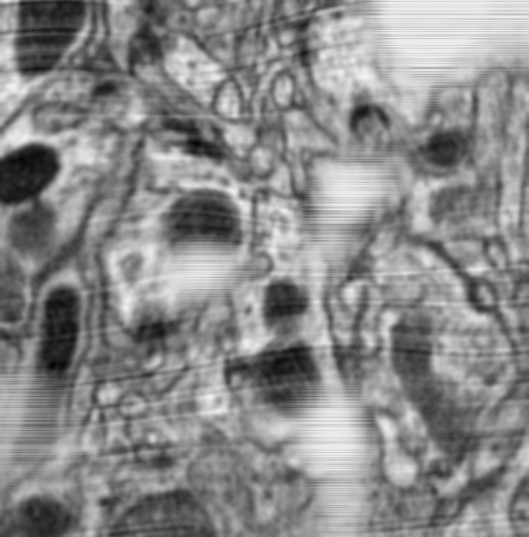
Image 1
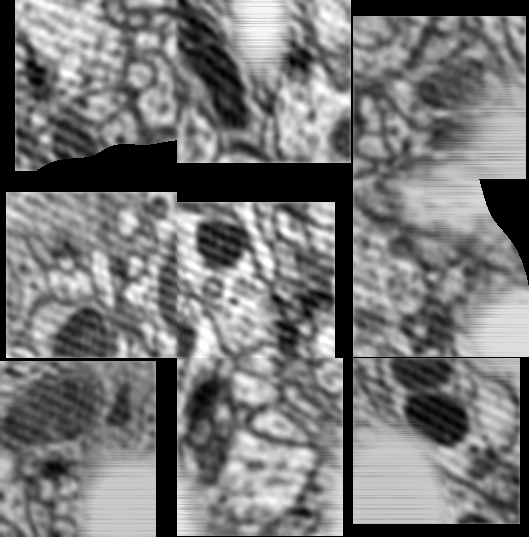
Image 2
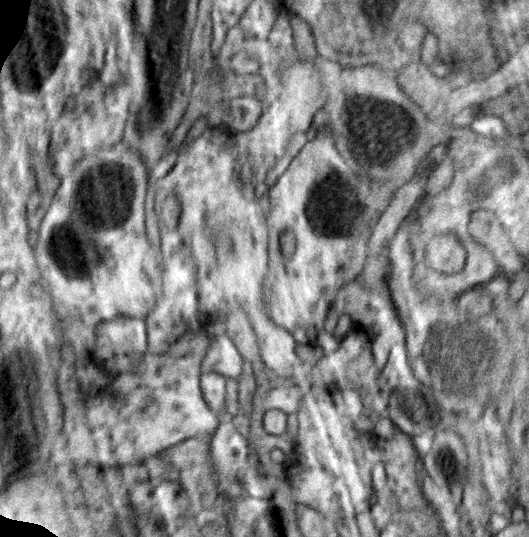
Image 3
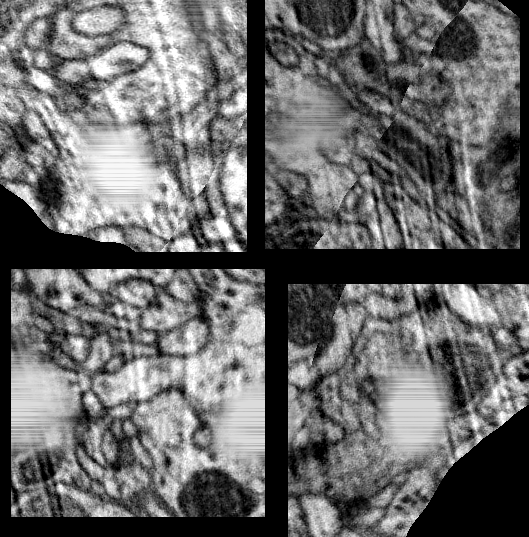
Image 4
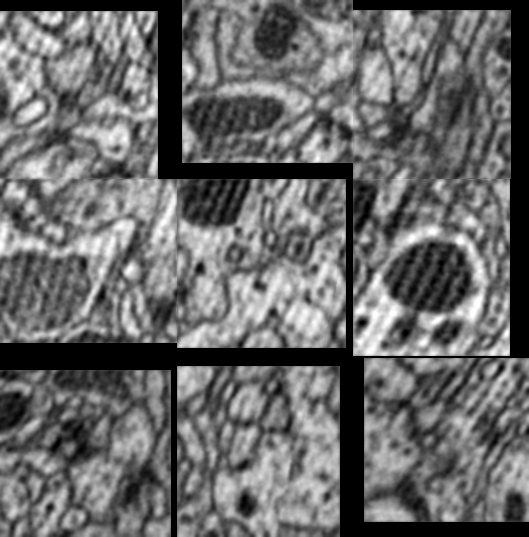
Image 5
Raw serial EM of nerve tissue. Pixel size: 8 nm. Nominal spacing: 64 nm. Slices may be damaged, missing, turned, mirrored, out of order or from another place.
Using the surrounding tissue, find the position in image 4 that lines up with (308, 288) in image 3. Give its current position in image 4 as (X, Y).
(167, 440)

